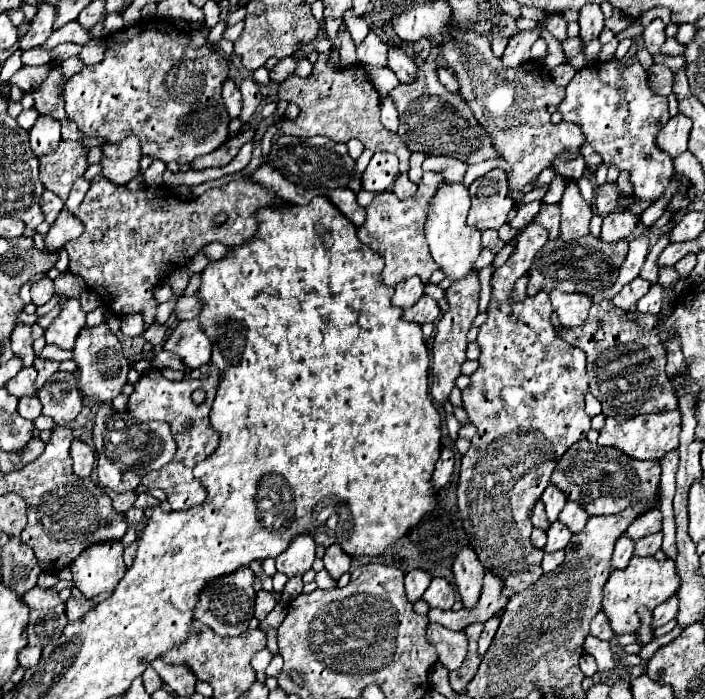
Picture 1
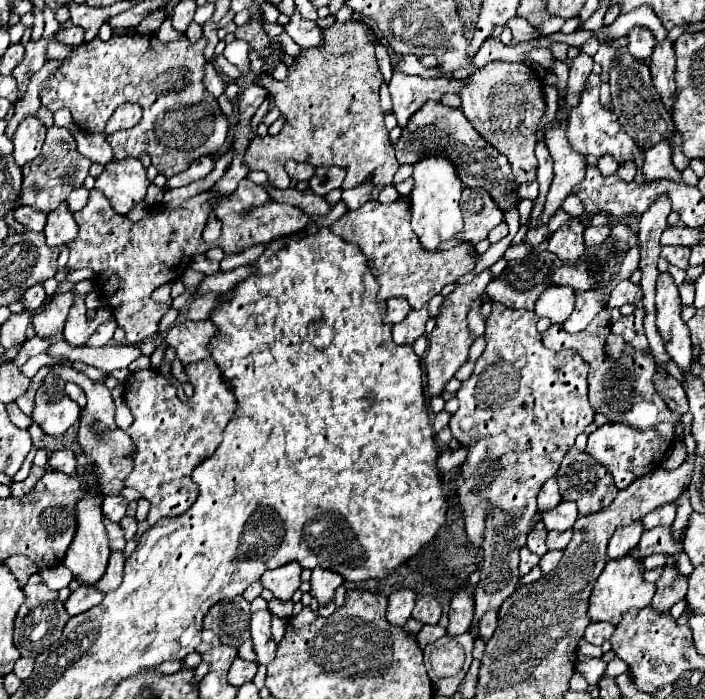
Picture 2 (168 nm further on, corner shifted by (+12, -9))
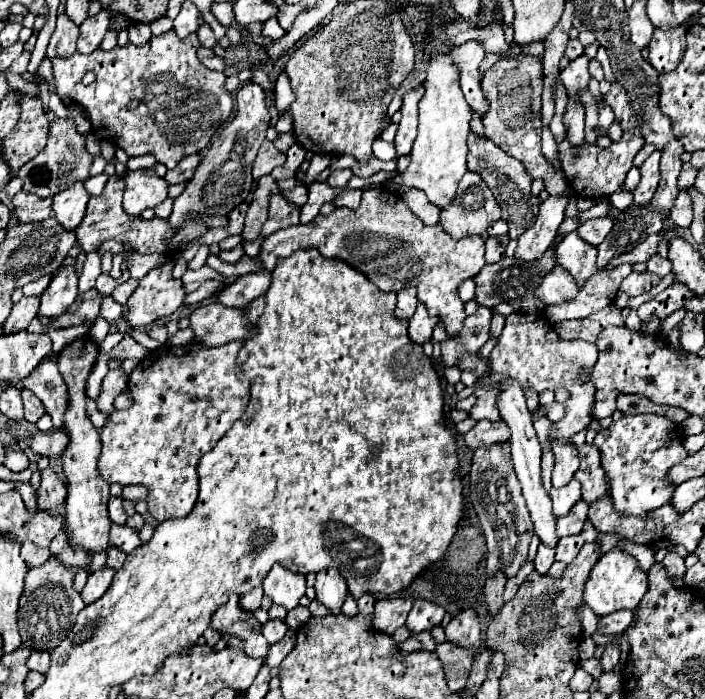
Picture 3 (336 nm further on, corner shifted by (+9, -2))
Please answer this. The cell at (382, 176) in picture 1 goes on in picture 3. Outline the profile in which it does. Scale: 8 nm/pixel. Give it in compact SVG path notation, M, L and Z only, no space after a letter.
M341 190L337 198L333 200L335 206L345 206L345 208L357 208L361 202L361 190Z

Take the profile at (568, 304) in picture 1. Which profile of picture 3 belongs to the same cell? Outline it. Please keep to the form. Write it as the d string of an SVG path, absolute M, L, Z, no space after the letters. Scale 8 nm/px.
M557 264L555 270L551 270L543 278L543 282L539 284L539 288L535 290L535 296L545 306L561 306L561 304L571 302L577 292L579 292L579 286L571 278L571 274L567 270L563 270L563 266Z

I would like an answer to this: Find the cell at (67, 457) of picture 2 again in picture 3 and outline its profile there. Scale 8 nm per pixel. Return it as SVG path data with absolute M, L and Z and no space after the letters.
M51 430L51 432L39 432L35 438L33 438L33 452L37 454L43 454L47 458L57 458L65 452L69 444L69 436L65 434L65 430Z

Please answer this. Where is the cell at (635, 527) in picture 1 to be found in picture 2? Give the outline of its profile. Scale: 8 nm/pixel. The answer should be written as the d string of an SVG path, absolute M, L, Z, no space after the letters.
M668 503L662 505L658 509L654 509L652 513L648 513L642 521L646 529L654 529L658 525L672 525L672 521L676 519L676 503Z

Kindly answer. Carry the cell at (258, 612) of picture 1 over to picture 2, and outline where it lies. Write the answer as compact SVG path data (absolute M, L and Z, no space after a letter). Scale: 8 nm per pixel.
M256 611L252 613L252 643L254 643L254 651L258 655L260 665L268 665L274 655L276 655L276 643L272 639L272 631L270 631L270 611Z

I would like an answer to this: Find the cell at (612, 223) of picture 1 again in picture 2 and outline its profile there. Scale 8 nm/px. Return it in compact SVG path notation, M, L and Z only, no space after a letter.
M588 225L586 231L584 231L584 241L586 241L588 247L590 247L590 245L600 245L608 235L610 235L610 225L604 225L604 227L600 227L600 229Z

